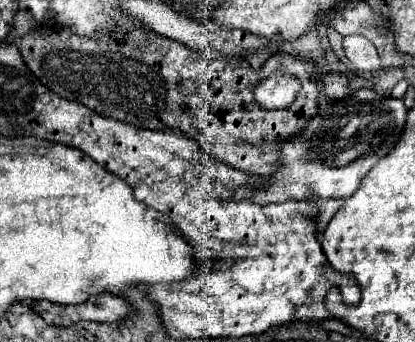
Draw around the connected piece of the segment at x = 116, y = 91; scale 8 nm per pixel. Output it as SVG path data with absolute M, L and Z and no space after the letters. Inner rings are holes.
M30 32L30 36L22 36L18 40L18 48L32 74L58 96L78 100L80 104L88 106L90 110L106 118L128 122L138 128L178 128L188 138L194 138L200 144L200 148L208 152L208 156L214 156L216 160L222 160L246 174L258 174L264 178L270 176L270 172L274 172L274 168L278 166L278 148L286 140L298 136L310 122L310 116L318 112L318 88L308 78L306 64L286 54L270 58L262 66L262 70L252 70L246 58L224 58L214 54L192 52L190 48L174 40L162 38L158 34L146 36L144 32L134 32L134 36L126 40L126 44L114 44L114 40L90 40L86 36L66 36L66 32ZM280 66L290 76L300 78L302 88L288 108L270 112L254 100L254 88L258 86L258 82L278 72Z

